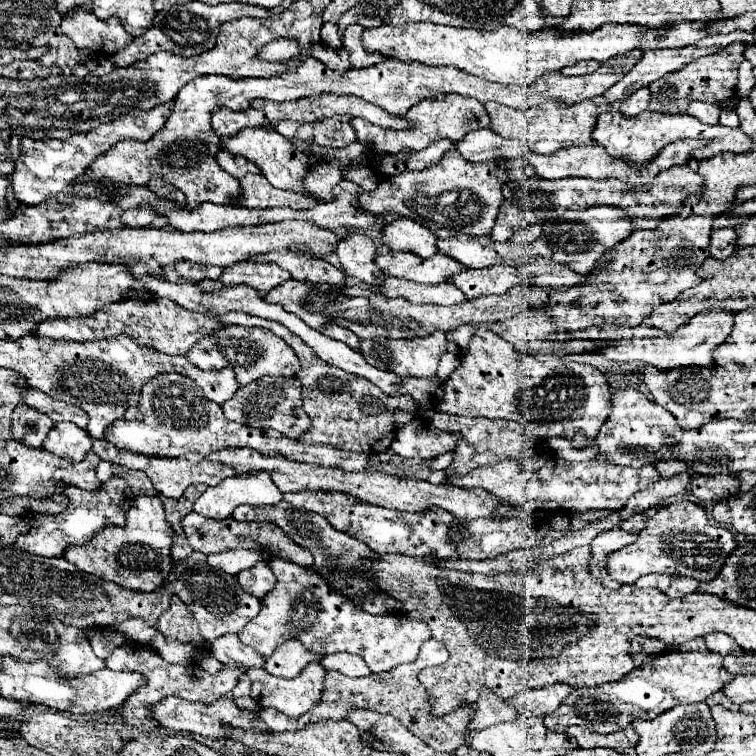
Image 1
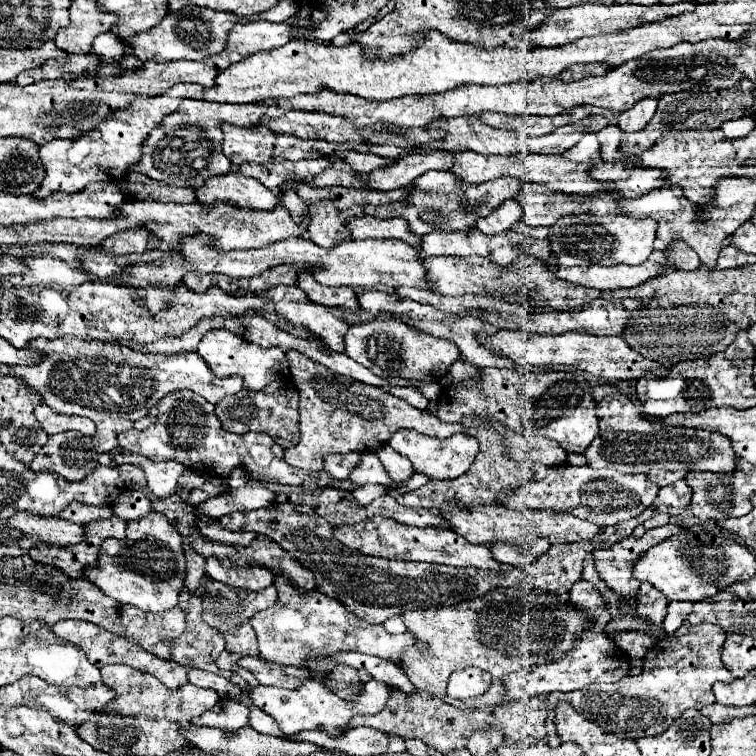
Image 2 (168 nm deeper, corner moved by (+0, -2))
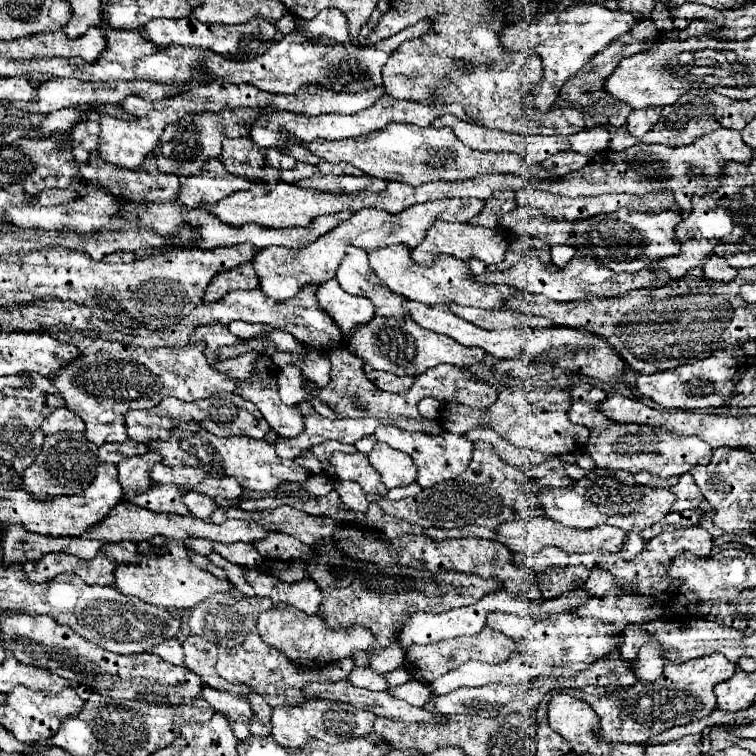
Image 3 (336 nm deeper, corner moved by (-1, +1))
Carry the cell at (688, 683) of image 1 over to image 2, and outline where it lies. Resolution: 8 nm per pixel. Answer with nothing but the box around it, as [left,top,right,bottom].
[545,623,733,747]

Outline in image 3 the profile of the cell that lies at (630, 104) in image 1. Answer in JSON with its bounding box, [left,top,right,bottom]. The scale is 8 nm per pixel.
[626,108,662,138]

